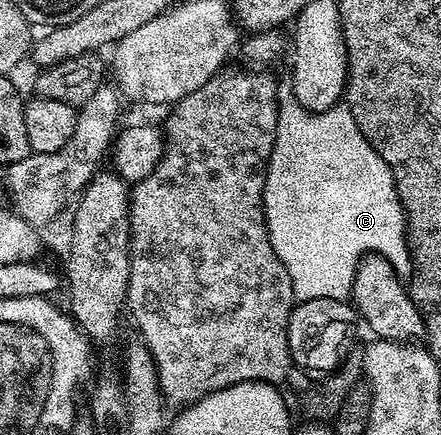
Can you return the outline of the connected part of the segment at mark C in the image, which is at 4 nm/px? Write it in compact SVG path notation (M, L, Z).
M279 84L276 139L266 168L262 206L270 242L280 263L284 263L284 271L288 271L288 279L292 279L292 291L298 301L325 297L346 301L353 294L358 266L367 255L382 257L400 275L411 272L406 216L396 195L392 171L364 139L344 103L323 113L310 113L296 99L293 84Z

